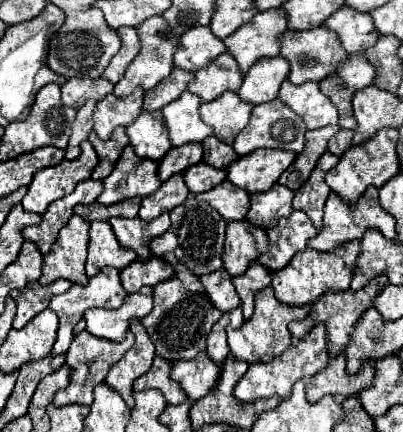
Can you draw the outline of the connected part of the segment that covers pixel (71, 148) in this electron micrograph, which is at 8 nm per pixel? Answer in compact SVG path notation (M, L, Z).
M89 100L89 102L85 102L85 106L81 106L77 110L77 116L73 122L73 132L69 138L69 146L65 150L65 160L75 160L79 156L79 144L83 140L87 140L89 132L93 130L93 108L95 108L95 102Z

